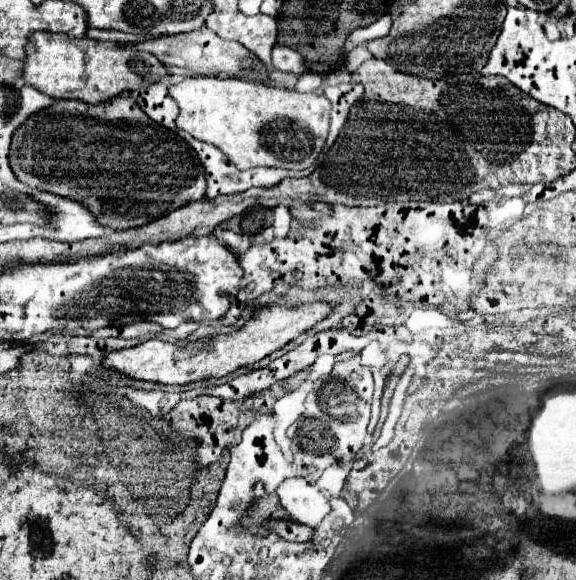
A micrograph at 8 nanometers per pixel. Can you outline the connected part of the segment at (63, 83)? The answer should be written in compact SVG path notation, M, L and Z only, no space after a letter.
M34 32L30 36L30 42L26 44L26 60L22 70L24 82L40 90L42 94L50 98L68 98L68 100L76 98L88 104L106 102L124 90L134 90L134 88L140 88L142 84L160 80L164 74L166 74L166 66L162 66L162 62L148 52L138 52L136 48L122 48L116 42L68 38L66 34L52 34L52 32Z

